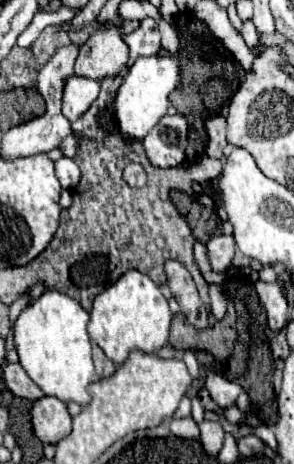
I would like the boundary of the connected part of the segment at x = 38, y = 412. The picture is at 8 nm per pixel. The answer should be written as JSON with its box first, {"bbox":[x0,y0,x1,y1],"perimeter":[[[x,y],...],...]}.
{"bbox":[30,395,72,443],"perimeter":[[[44,395],[32,401],[30,417],[34,433],[42,443],[58,443],[72,429],[72,417],[66,403],[58,397]]]}

